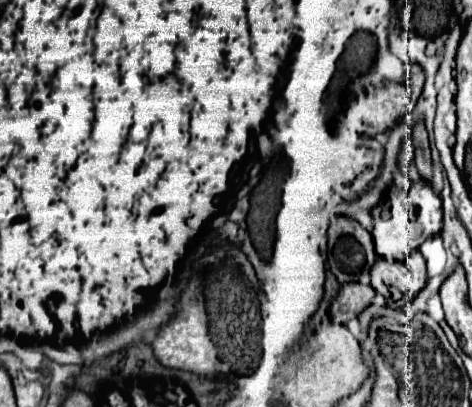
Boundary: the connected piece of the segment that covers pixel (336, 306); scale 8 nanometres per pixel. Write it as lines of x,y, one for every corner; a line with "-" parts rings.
360,281
340,285
338,295
330,305
330,315
338,323
346,323
350,317
356,317
374,301
374,289

